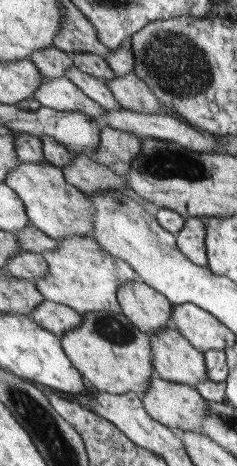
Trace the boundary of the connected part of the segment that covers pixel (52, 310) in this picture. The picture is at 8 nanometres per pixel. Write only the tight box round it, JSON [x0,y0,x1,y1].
[31,301,83,337]

